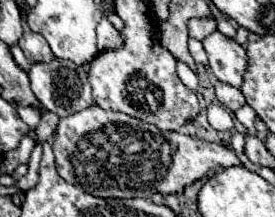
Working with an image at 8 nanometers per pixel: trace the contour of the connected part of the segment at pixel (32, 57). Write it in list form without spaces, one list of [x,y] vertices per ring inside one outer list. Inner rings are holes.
[[[30,29],[24,31],[24,35],[20,37],[18,45],[20,45],[20,49],[24,51],[24,55],[26,55],[26,59],[30,63],[40,63],[40,61],[42,63],[50,63],[54,59],[54,55],[52,55],[46,39],[42,35],[30,31]]]

